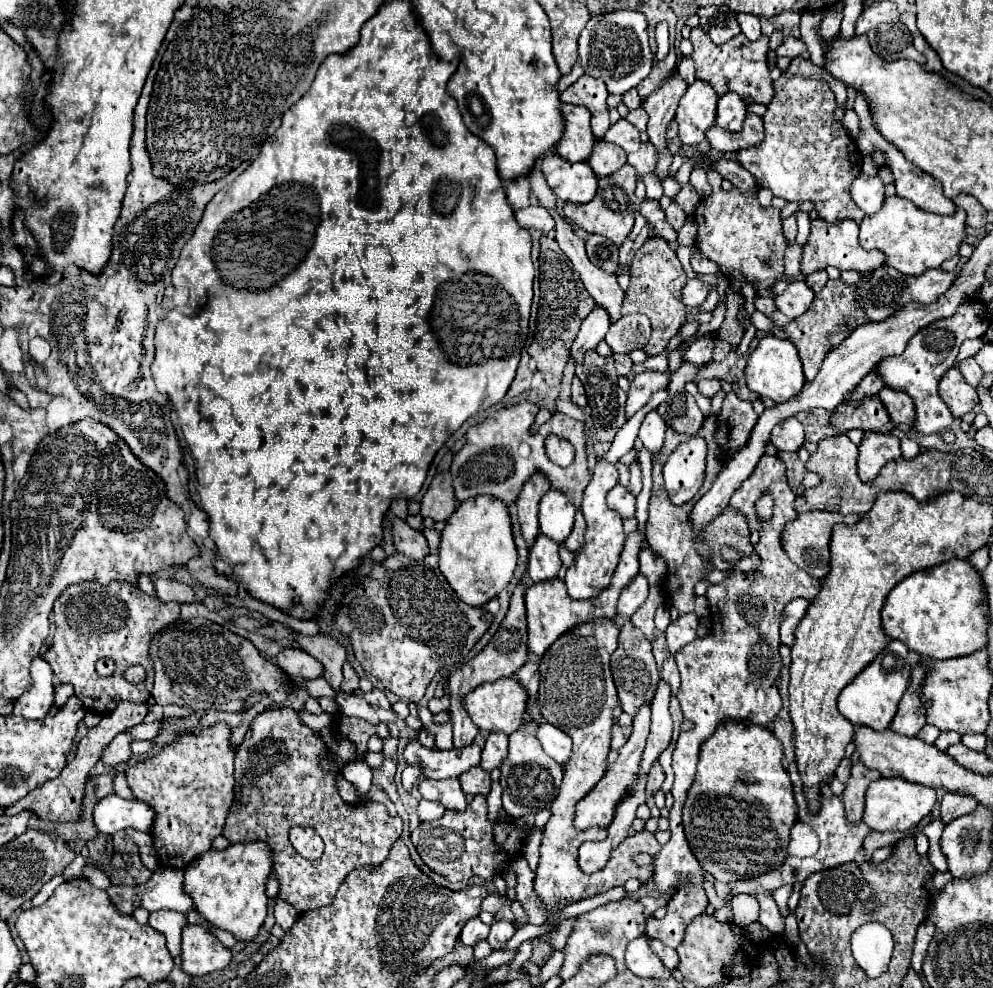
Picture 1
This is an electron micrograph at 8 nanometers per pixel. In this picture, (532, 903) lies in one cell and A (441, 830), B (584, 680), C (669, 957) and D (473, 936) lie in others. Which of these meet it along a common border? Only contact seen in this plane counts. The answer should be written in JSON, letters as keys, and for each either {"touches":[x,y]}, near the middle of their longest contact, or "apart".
{"A":{"touches":[514,860]},"B":{"touches":[540,898]},"C":"apart","D":"apart"}

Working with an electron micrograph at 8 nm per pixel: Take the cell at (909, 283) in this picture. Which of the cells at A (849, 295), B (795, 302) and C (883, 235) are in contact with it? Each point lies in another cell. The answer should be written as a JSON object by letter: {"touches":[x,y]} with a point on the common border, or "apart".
{"A":{"touches":[860,305]},"B":"apart","C":{"touches":[908,274]}}

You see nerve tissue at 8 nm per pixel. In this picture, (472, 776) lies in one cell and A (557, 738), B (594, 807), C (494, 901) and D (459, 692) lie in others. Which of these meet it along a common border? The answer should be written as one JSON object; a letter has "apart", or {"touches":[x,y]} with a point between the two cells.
{"A":"apart","B":"apart","C":"apart","D":"apart"}

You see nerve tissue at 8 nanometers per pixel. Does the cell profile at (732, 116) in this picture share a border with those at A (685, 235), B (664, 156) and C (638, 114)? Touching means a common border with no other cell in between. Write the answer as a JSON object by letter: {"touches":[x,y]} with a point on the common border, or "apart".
{"A":"apart","B":"apart","C":"apart"}

